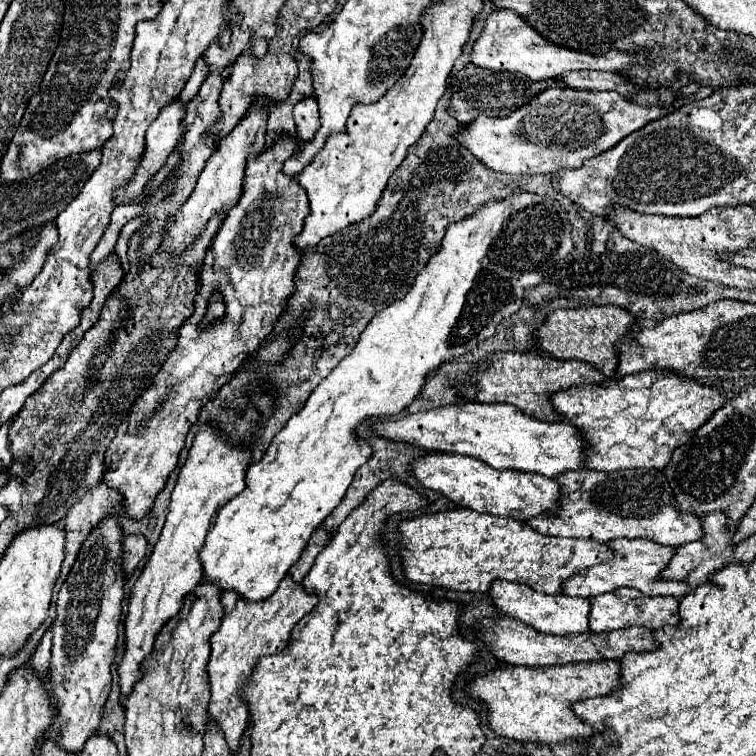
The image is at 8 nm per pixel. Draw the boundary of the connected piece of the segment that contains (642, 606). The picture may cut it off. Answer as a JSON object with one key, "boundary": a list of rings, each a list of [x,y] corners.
{"boundary":[[[618,589],[612,593],[602,593],[596,597],[590,597],[592,609],[590,609],[590,629],[596,633],[602,631],[616,631],[620,627],[632,627],[632,625],[642,625],[648,629],[658,629],[664,625],[678,627],[680,615],[678,607],[680,601],[674,597],[646,597],[636,589]]]}

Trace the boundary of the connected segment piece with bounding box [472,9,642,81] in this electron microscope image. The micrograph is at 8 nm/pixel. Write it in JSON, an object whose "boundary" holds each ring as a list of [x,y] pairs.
{"boundary":[[[500,9],[488,17],[486,27],[472,49],[474,65],[492,71],[520,73],[534,81],[558,79],[568,71],[588,71],[588,69],[622,73],[626,71],[626,67],[630,67],[630,63],[634,63],[634,59],[642,59],[642,55],[626,55],[626,51],[606,51],[606,55],[590,55],[584,51],[558,47],[556,43],[548,43],[546,39],[542,39],[542,35],[538,35],[538,31],[534,31],[530,23],[526,23],[526,19],[506,9]]]}

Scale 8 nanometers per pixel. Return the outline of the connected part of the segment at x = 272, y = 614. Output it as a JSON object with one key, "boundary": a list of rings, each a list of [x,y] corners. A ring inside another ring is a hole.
{"boundary":[[[286,575],[278,591],[264,601],[250,601],[238,595],[236,591],[224,591],[222,605],[224,619],[220,629],[210,639],[212,653],[206,667],[212,691],[208,713],[222,727],[230,749],[238,751],[240,737],[248,725],[248,703],[246,699],[242,699],[240,691],[248,685],[248,677],[254,673],[254,667],[258,665],[260,657],[280,653],[286,647],[292,627],[318,605],[318,595],[306,593],[300,583]]]}

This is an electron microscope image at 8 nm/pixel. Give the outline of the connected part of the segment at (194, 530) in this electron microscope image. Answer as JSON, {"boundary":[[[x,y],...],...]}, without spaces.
{"boundary":[[[214,421],[200,425],[188,459],[178,473],[162,535],[130,595],[126,615],[126,655],[118,665],[122,697],[130,695],[138,681],[140,663],[152,651],[152,643],[160,627],[178,613],[182,597],[202,581],[204,567],[200,563],[200,549],[204,547],[210,527],[214,527],[220,507],[246,487],[246,469],[250,463],[250,443],[232,443]]]}

